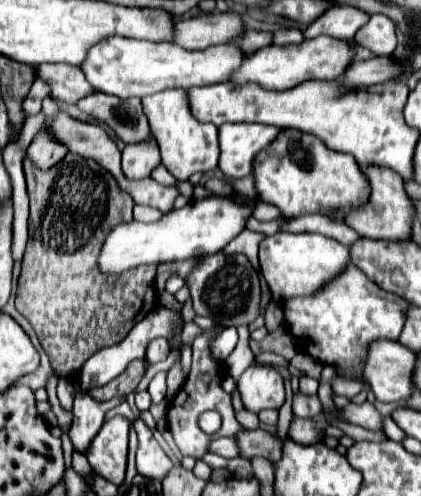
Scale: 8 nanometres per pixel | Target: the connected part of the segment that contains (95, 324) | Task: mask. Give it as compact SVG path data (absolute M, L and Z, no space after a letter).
M66 155L66 159L52 169L40 171L28 159L24 159L24 173L30 197L30 237L18 279L16 309L36 331L42 349L50 357L54 373L66 379L76 379L86 359L104 347L120 343L130 329L156 307L154 275L158 265L142 265L122 273L122 277L102 277L102 273L98 273L98 249L102 249L106 233L118 223L132 221L134 201L118 187L116 179L106 169L96 165L96 161Z

